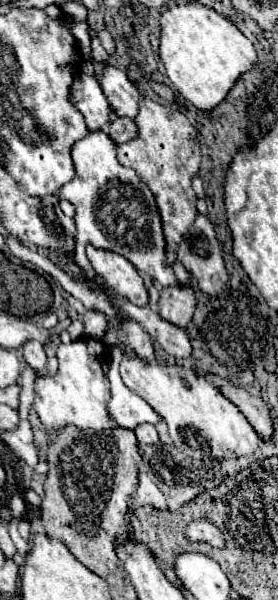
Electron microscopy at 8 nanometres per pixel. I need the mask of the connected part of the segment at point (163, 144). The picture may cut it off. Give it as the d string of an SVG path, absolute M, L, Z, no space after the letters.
M140 99L140 113L134 121L140 135L134 141L118 145L118 161L126 167L132 167L142 177L142 181L150 185L160 209L168 251L176 251L182 235L188 231L198 213L196 193L190 183L190 179L200 169L198 133L178 109L164 107L150 99Z

